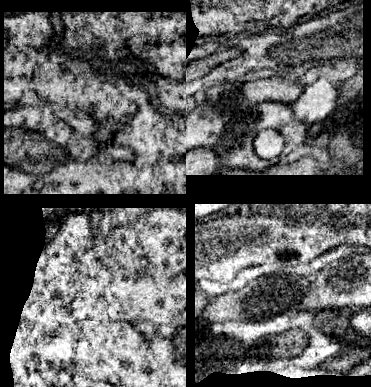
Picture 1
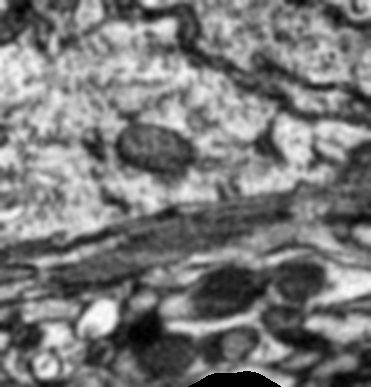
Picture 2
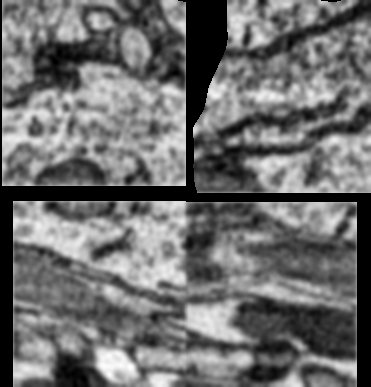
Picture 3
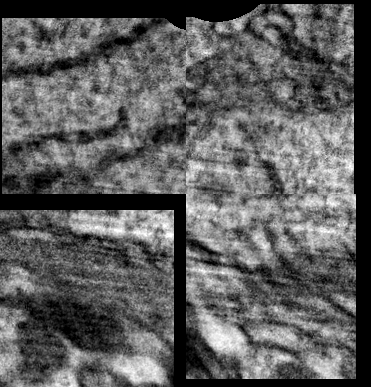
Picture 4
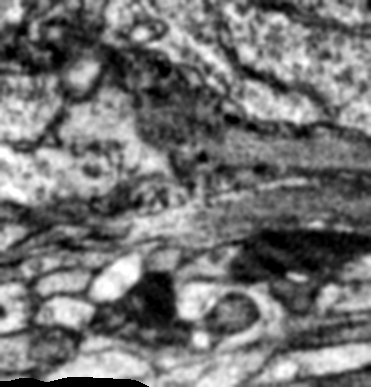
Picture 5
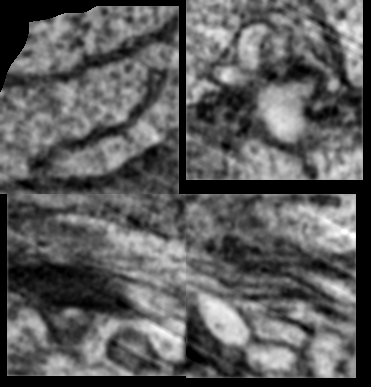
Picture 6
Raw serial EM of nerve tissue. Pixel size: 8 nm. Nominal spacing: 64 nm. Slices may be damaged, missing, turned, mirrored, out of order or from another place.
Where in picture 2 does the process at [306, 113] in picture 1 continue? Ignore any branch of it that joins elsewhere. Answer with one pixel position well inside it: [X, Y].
[100, 319]

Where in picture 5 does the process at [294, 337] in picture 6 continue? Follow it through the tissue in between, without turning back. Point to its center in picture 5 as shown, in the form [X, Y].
[66, 282]

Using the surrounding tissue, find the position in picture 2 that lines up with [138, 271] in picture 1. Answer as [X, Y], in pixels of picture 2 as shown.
[91, 74]

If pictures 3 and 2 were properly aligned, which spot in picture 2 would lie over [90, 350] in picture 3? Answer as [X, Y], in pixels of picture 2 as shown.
[131, 300]

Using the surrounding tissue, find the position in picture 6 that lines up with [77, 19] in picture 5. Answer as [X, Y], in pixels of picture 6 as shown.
[290, 65]

